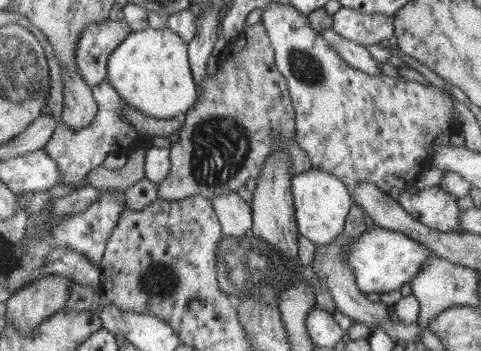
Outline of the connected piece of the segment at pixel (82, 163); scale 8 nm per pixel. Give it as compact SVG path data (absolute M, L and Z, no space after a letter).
M104 81L101 85L93 88L93 95L98 101L98 108L91 124L81 130L73 130L63 120L59 120L55 132L43 148L55 160L62 172L59 183L80 185L88 172L101 165L108 154L130 152L133 142L140 136L138 130L122 113L128 104L115 89L111 88L111 84Z

